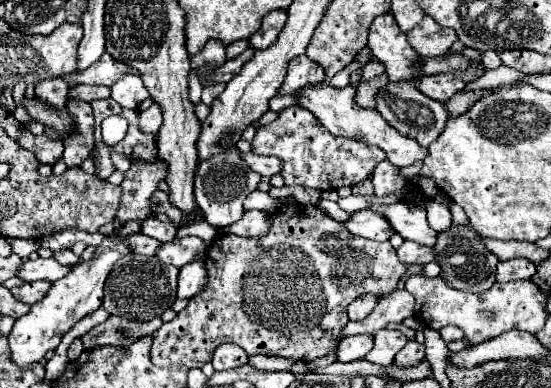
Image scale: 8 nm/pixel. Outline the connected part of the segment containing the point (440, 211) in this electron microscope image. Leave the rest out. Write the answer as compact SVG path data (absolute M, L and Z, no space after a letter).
M429 200L427 220L429 220L429 226L433 226L435 230L445 230L445 228L451 226L451 212L449 212L449 208L445 204Z

